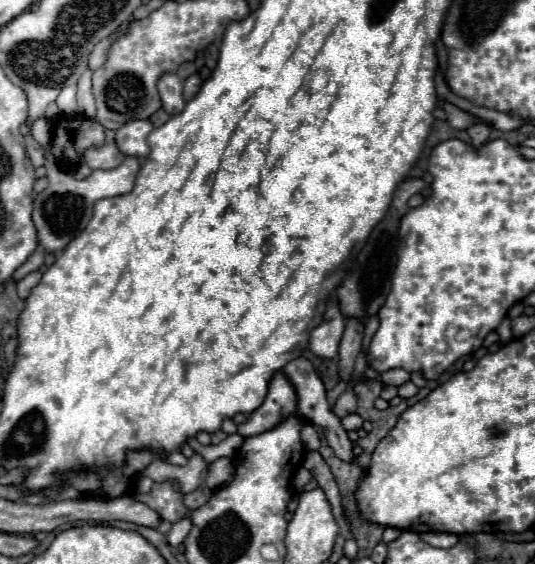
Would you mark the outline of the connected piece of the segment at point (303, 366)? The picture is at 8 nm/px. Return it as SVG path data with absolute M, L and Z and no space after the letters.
M296 357L296 359L292 359L290 363L286 363L284 373L288 375L288 379L290 379L290 381L294 383L294 387L296 387L296 393L298 393L298 413L300 413L300 417L306 419L308 423L312 423L312 425L324 429L326 441L328 441L328 445L332 447L332 451L336 453L336 457L340 457L340 459L344 459L344 461L354 461L352 441L348 439L344 427L340 425L340 419L330 411L330 405L328 405L328 399L326 399L324 383L322 383L320 377L316 375L314 365L312 365L306 357Z

